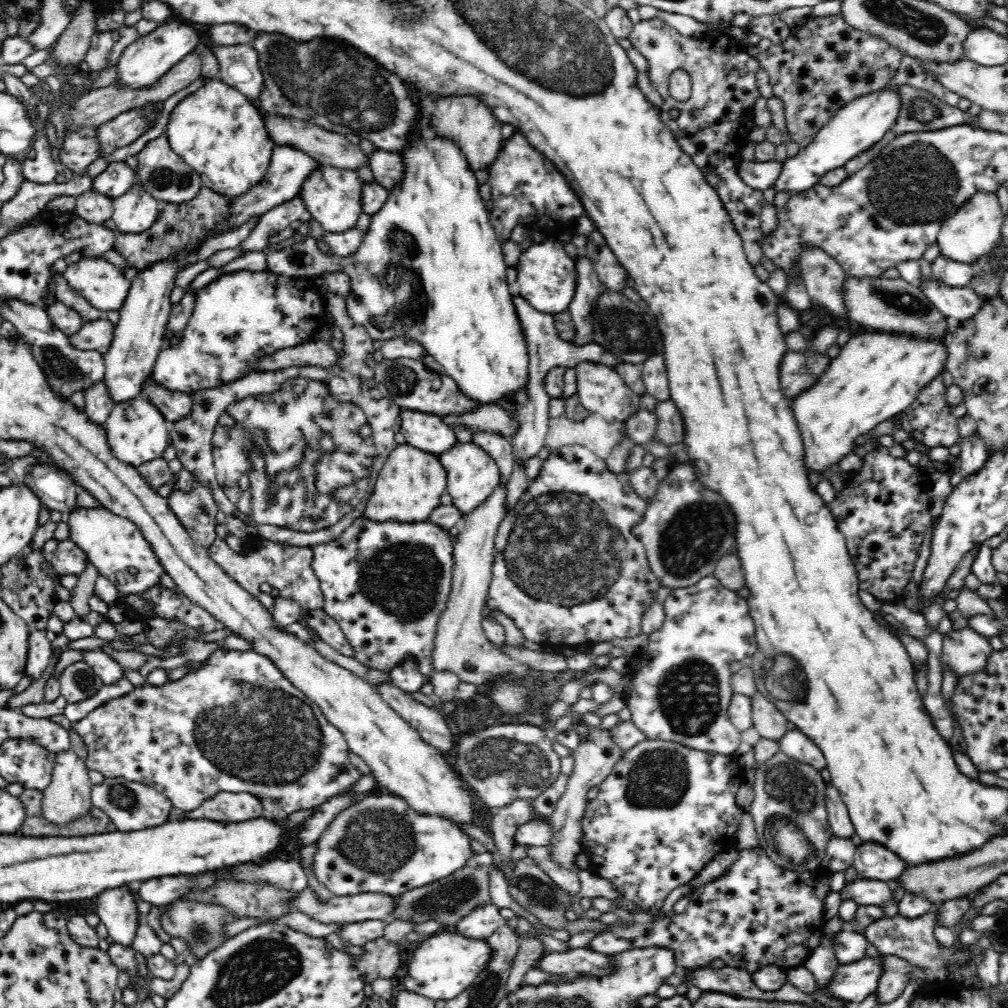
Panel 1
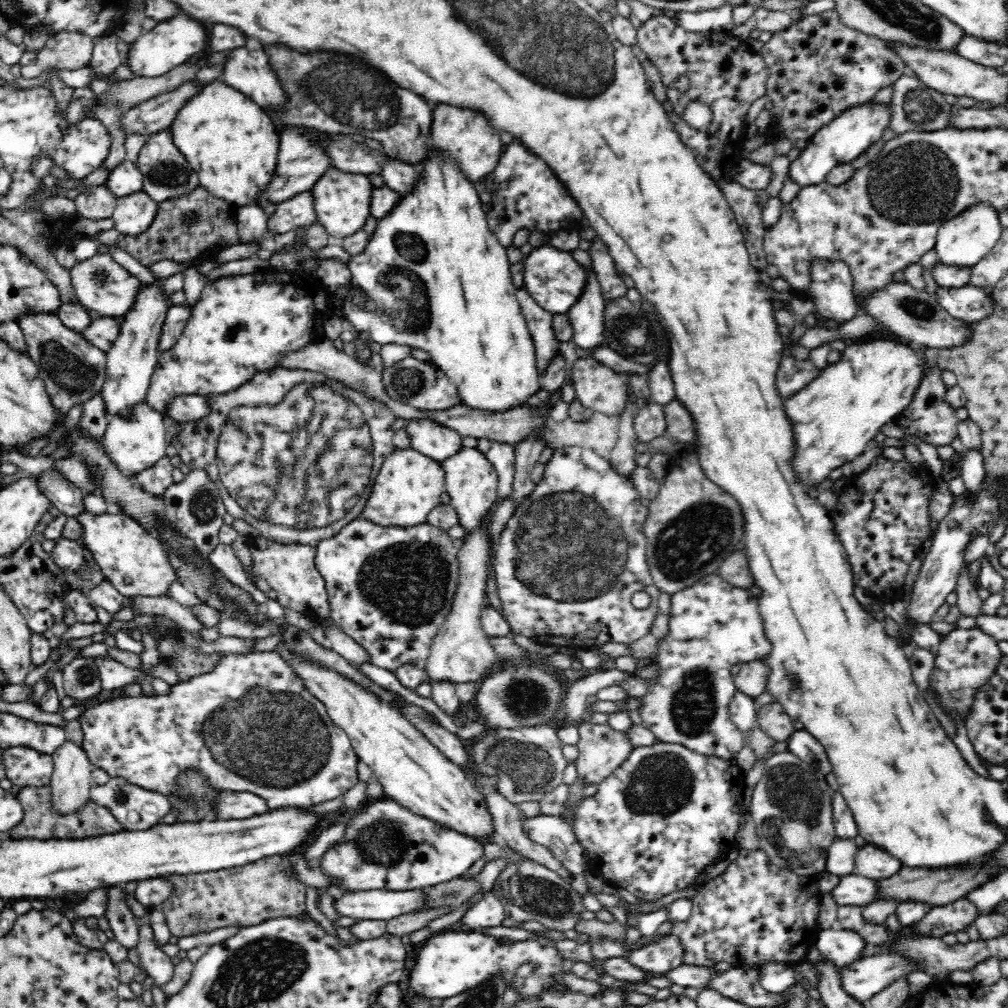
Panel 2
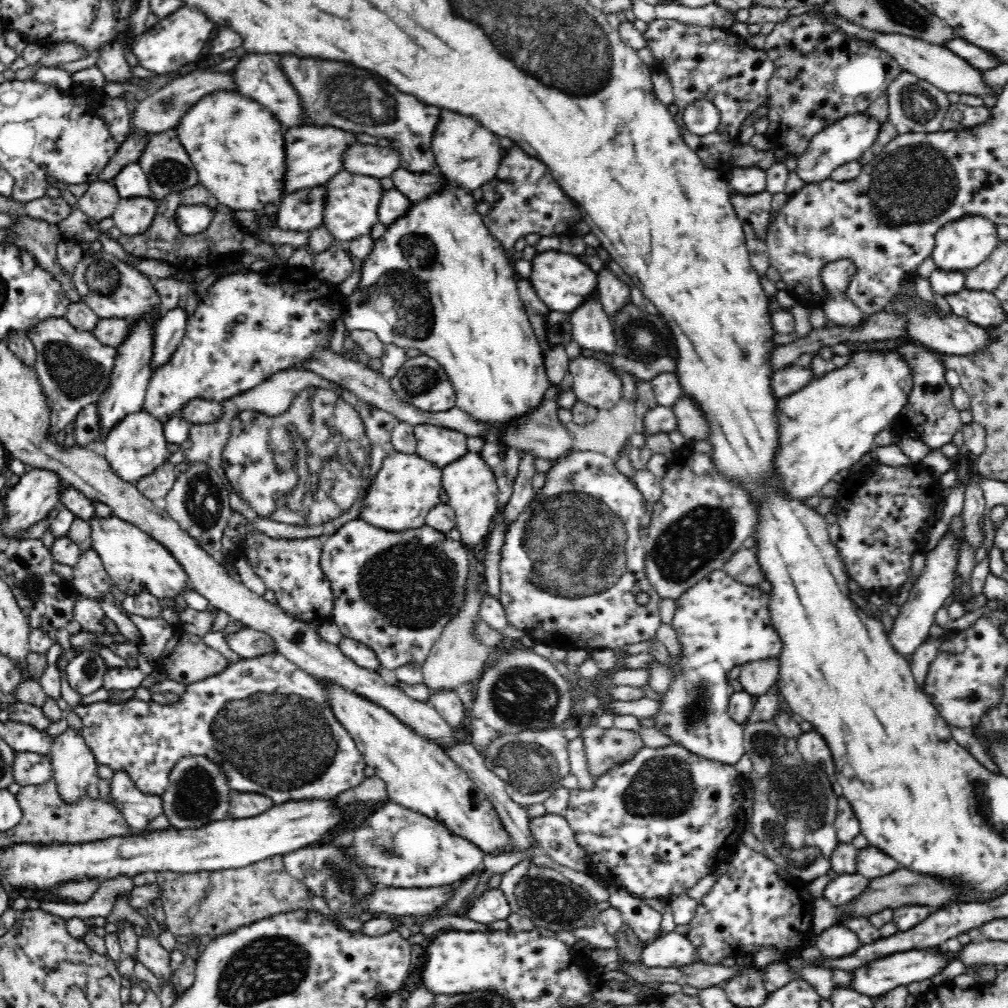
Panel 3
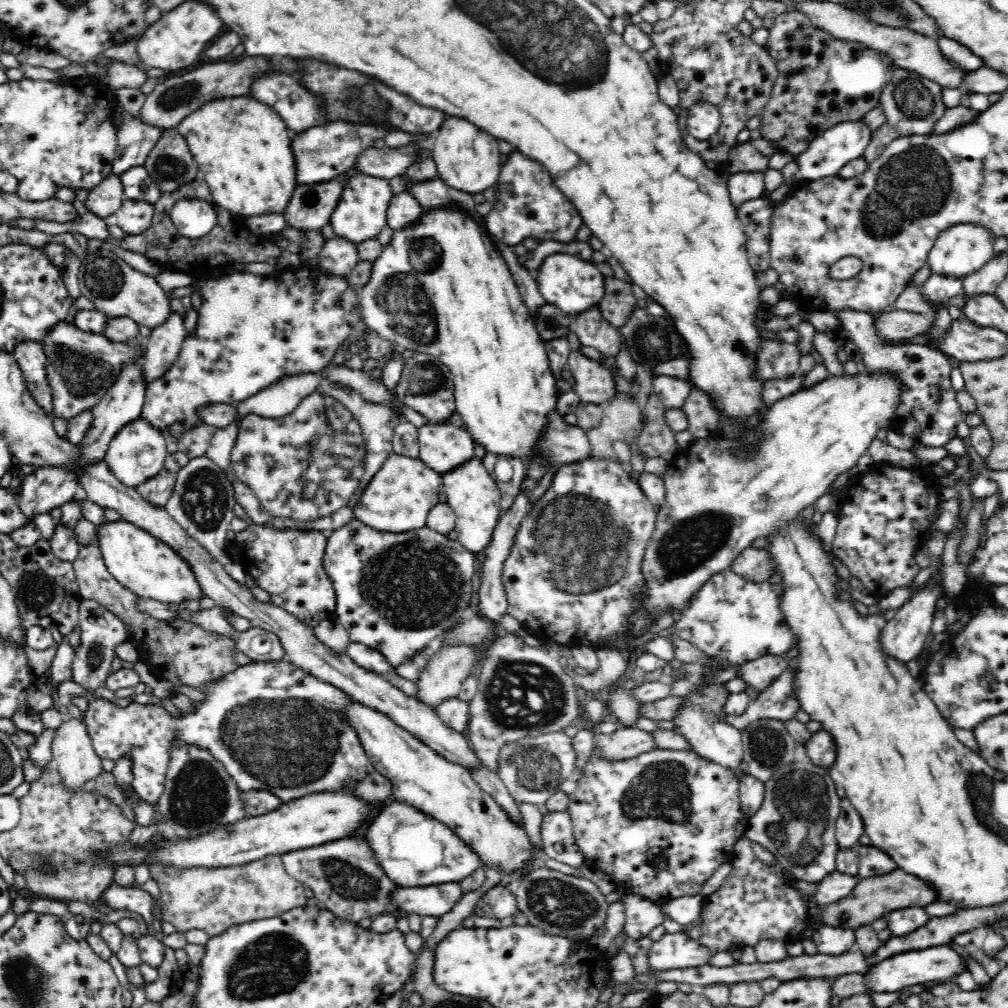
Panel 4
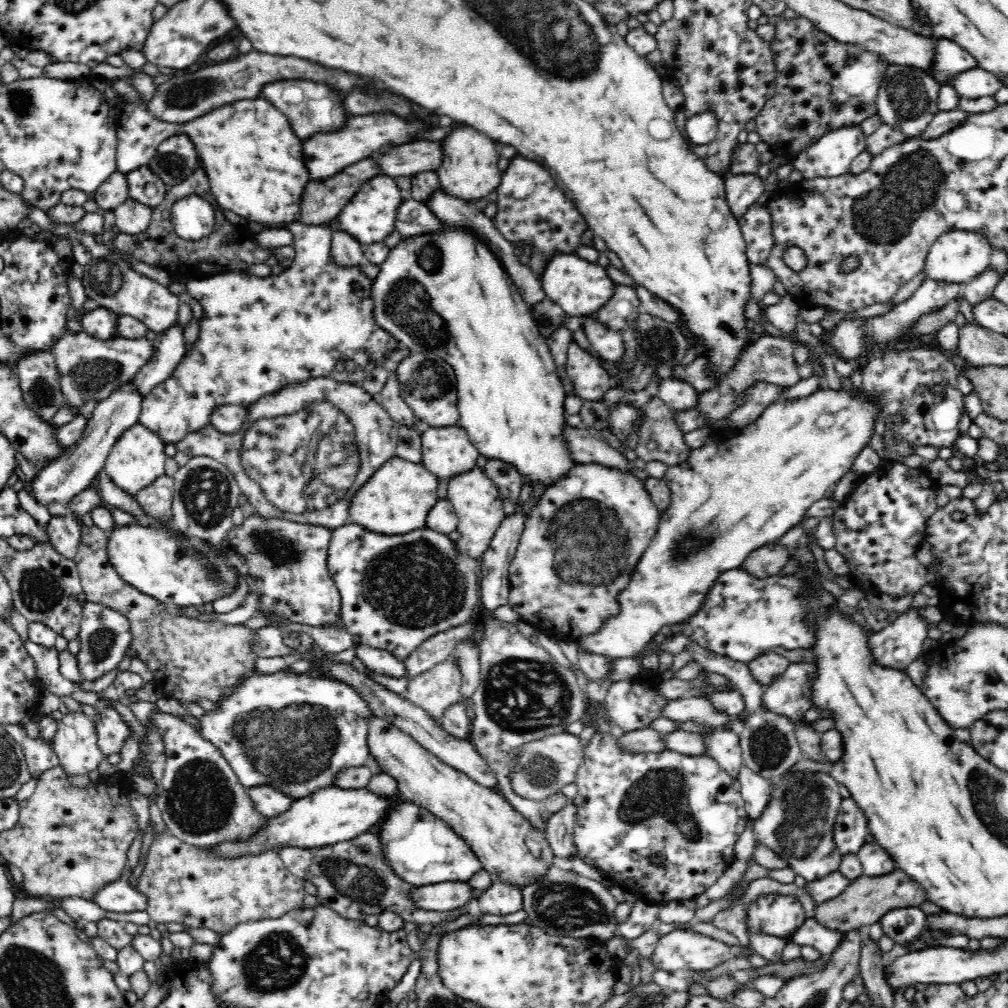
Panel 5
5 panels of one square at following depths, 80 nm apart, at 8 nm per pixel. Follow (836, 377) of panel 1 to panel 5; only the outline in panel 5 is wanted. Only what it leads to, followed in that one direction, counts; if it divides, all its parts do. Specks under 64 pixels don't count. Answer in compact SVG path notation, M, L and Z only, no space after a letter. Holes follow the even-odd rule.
M820 388L816 393L810 396L802 396L788 400L786 397L781 398L776 403L772 403L764 409L764 412L753 422L750 423L738 436L732 438L721 437L721 435L712 435L704 439L704 444L695 449L690 450L688 458L680 464L669 466L663 479L666 481L670 489L670 502L668 508L661 511L658 530L654 534L654 538L650 540L648 548L644 551L640 558L635 571L632 575L632 582L626 590L618 596L620 603L620 614L616 618L610 618L602 630L598 634L586 635L579 638L577 643L580 649L590 651L590 653L600 654L602 657L612 658L629 658L635 657L640 652L646 653L648 644L654 642L654 636L664 625L670 625L676 628L679 624L691 618L695 613L698 613L702 606L705 595L708 590L717 582L716 578L724 572L724 570L740 569L740 564L744 562L744 558L748 557L753 550L766 546L776 538L784 536L792 526L798 524L802 518L806 518L806 510L820 498L826 496L826 490L830 486L834 486L848 471L854 466L854 461L860 451L869 446L872 435L874 433L875 424L883 420L883 402L881 396L877 394L869 394L864 391L864 388L855 388L854 390L833 390L832 388Z

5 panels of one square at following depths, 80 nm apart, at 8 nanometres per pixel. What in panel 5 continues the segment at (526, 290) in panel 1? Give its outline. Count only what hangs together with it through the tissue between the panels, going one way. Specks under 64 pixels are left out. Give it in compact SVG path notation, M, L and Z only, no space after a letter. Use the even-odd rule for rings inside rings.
M558 254L546 262L546 268L540 275L542 290L548 299L556 302L566 314L585 316L595 314L614 294L614 281L605 271L605 267L596 262L588 262L578 255Z

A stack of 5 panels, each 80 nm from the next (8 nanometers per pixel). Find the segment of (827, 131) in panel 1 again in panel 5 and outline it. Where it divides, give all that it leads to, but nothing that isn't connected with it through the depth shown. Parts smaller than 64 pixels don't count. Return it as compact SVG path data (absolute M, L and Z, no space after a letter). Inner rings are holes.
M841 126L825 133L813 146L792 160L803 179L840 177L849 172L852 161L866 151L867 137L856 126Z

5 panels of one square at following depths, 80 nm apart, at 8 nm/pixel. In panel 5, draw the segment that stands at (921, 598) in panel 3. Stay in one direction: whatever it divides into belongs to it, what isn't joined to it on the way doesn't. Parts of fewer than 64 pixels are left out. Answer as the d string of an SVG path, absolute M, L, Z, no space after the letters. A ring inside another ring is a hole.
M924 607L898 614L890 625L870 637L870 651L878 665L904 671L923 657L922 645L932 626L921 616Z

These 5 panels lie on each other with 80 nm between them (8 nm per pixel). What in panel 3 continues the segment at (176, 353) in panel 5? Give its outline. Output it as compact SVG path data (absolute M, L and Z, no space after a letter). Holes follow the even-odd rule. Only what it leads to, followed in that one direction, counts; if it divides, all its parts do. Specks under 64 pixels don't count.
M175 307L160 316L154 333L154 354L151 366L158 368L164 362L168 362L171 354L176 352L176 346L182 342L186 334L188 320L184 308Z

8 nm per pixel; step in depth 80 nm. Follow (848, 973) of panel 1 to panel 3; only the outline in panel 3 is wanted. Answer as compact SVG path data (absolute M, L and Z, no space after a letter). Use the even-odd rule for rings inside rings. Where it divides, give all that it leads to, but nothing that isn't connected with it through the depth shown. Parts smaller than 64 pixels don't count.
M912 949L904 952L896 952L882 958L876 958L864 966L858 966L850 970L851 979L848 988L858 994L869 997L878 997L886 994L888 990L894 990L896 986L907 986L910 982L918 982L924 978L932 978L946 966L946 961L940 953L934 953L932 949Z

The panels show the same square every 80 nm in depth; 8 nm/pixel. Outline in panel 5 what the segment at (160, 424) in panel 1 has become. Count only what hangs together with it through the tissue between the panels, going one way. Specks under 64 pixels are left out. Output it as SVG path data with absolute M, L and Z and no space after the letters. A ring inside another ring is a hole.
M134 424L122 432L122 436L114 442L114 446L108 454L103 470L128 494L136 494L150 482L154 482L160 474L164 474L164 461L168 457L164 452L165 442L155 432L148 430L142 424Z

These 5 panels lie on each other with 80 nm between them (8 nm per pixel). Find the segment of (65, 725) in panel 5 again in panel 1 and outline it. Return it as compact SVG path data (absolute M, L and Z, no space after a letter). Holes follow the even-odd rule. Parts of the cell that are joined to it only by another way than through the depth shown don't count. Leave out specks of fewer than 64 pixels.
M72 749L55 755L55 765L51 776L51 782L42 791L42 817L44 817L46 821L54 825L68 824L69 822L74 822L75 820L85 817L86 814L90 812L90 809L94 807L90 797L90 788L92 788L93 784L88 777L88 771L89 769L85 765L85 761L82 761Z

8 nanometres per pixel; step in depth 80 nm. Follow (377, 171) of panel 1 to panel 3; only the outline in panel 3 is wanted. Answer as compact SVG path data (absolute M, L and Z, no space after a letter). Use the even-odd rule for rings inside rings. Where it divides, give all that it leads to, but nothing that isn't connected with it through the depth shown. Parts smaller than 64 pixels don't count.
M400 166L397 170L394 170L390 177L394 189L399 190L412 202L418 202L418 200L426 198L428 194L438 192L444 187L443 175L438 166L430 173L414 173L406 170L404 166Z

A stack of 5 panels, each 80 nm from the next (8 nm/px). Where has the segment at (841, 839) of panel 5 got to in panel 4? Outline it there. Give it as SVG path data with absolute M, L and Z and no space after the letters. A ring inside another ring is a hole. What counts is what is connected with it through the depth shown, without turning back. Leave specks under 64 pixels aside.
M848 798L840 800L840 812L835 824L835 837L839 848L856 848L858 838L864 834L864 823L860 813L852 806Z

